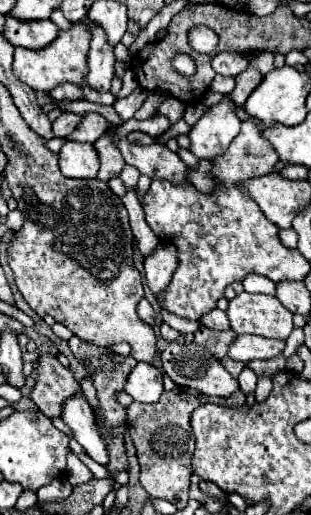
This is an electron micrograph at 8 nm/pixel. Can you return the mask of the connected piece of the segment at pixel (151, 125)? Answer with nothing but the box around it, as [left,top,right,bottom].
[117,114,171,138]

